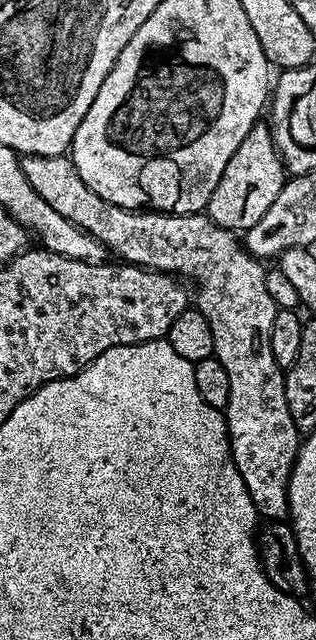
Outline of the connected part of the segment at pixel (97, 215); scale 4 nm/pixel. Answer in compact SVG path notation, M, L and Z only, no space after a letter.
M23 156L21 162L24 176L28 183L32 183L36 195L40 195L48 207L64 215L64 219L76 223L76 227L96 238L113 256L115 253L118 256L115 258L143 269L177 275L182 279L191 277L198 284L196 308L202 312L204 319L208 319L208 327L212 327L214 356L220 363L224 363L224 371L228 371L228 407L224 410L224 416L226 429L230 432L230 456L234 458L236 471L240 471L240 479L244 479L244 487L248 487L248 495L252 495L252 503L259 518L286 521L290 511L288 483L298 458L300 430L288 411L284 370L272 355L272 323L279 308L272 303L272 295L268 295L268 287L264 284L267 266L259 258L253 257L239 238L238 241L234 238L237 237L235 230L220 227L205 215L135 211L108 203L108 199L100 199L100 195L96 195L96 191L92 191L84 179L80 179L69 156Z

